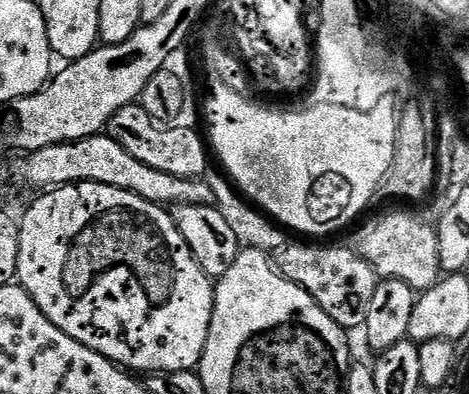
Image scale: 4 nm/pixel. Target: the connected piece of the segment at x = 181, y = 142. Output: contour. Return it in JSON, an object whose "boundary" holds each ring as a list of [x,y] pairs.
{"boundary":[[[134,103],[122,106],[122,110],[110,118],[106,132],[118,146],[122,146],[122,150],[126,150],[126,154],[134,154],[138,162],[146,162],[146,166],[154,166],[154,170],[162,170],[162,174],[191,180],[203,177],[208,168],[208,156],[210,160],[209,149],[194,129],[178,127],[157,123],[139,103]]]}

